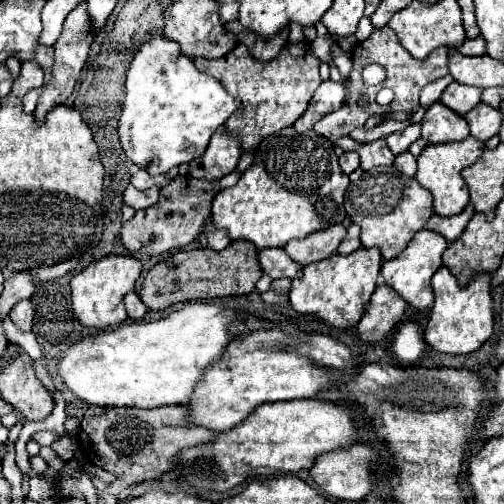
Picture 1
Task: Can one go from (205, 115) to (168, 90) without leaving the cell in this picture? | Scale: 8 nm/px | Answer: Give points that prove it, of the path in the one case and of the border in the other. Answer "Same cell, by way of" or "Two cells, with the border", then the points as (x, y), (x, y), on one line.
Same cell, by way of (202, 113)

